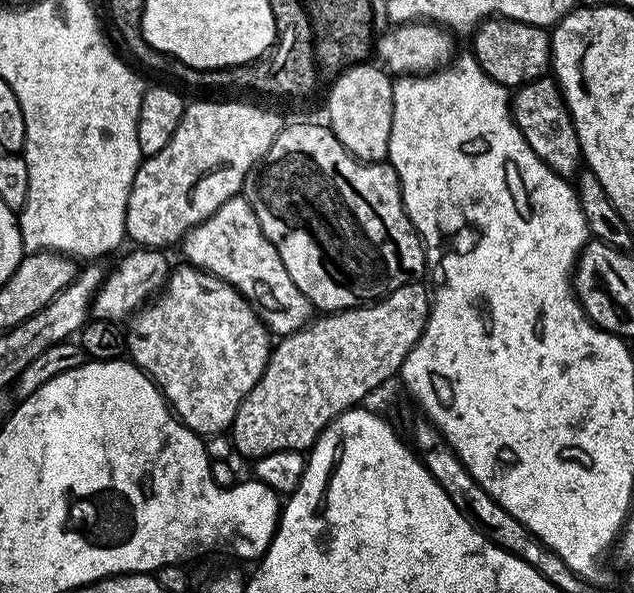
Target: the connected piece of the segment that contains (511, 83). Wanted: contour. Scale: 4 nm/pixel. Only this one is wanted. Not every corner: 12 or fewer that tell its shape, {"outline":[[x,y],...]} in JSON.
{"outline":[[492,17],[471,51],[482,71],[518,89],[550,70],[544,27]]}

